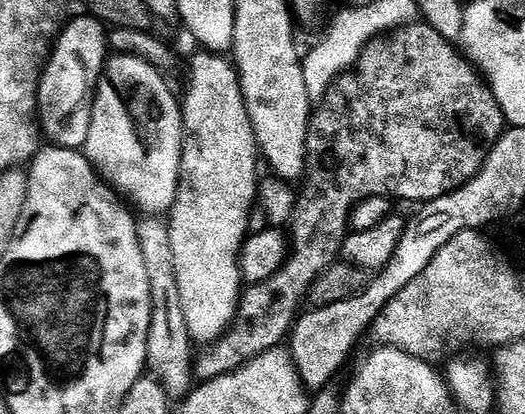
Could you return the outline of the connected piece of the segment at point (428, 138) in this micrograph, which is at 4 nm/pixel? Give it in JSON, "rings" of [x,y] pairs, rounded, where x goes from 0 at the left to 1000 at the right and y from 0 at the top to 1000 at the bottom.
{"rings":[[[810,56],[768,60],[764,70],[752,72],[750,80],[733,94],[707,101],[707,109],[691,123],[690,140],[684,143],[678,164],[646,186],[640,203],[619,225],[611,244],[604,246],[602,261],[596,266],[590,285],[590,314],[583,329],[579,444],[573,449],[573,454],[577,452],[575,469],[573,461],[566,469],[560,490],[558,531],[549,543],[549,558],[552,558],[552,572],[549,563],[549,618],[543,623],[537,647],[530,652],[526,664],[503,674],[503,684],[488,684],[474,691],[459,710],[453,754],[448,758],[446,773],[438,778],[436,792],[413,824],[406,826],[398,838],[387,841],[392,845],[379,862],[375,855],[368,865],[368,908],[379,923],[404,920],[413,911],[427,911],[436,901],[450,899],[459,882],[470,882],[480,867],[503,857],[510,845],[531,841],[550,816],[552,797],[560,792],[560,780],[568,773],[571,749],[577,744],[577,739],[573,742],[575,725],[581,729],[589,720],[590,698],[598,691],[598,679],[617,652],[627,650],[630,640],[646,628],[651,609],[651,587],[663,570],[667,517],[676,495],[686,493],[690,483],[701,483],[703,476],[731,476],[749,481],[752,488],[758,483],[810,490],[853,471],[863,457],[874,457],[876,449],[891,442],[910,420],[922,384],[933,370],[935,355],[956,333],[966,302],[968,295],[958,283],[933,220],[933,208],[926,203],[918,179],[859,109],[853,94],[846,94],[846,85],[838,85],[838,75],[830,75],[823,63]]]}

